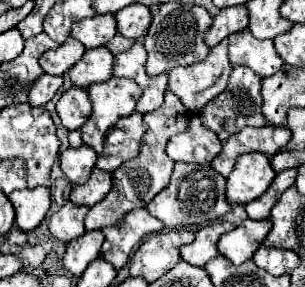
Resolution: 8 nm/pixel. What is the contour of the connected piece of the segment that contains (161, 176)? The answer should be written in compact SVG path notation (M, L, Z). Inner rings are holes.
M166 91L164 103L156 111L146 113L142 119L144 119L148 129L142 135L140 153L134 159L126 161L124 167L118 167L112 173L112 191L100 203L90 207L86 219L84 219L86 231L94 231L94 229L102 229L102 227L108 227L108 225L122 223L126 213L130 213L132 209L138 209L138 207L146 207L168 185L174 165L172 165L172 159L164 153L164 147L166 147L166 143L172 135L184 131L184 127L188 125L190 113L172 91Z

